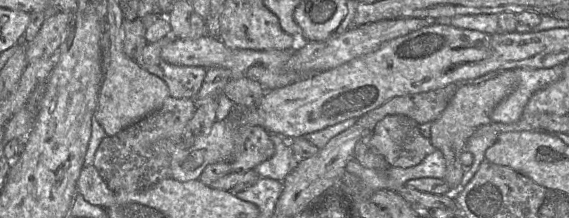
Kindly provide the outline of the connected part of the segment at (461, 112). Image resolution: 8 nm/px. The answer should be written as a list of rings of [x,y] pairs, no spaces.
[[[509,69],[501,71],[497,76],[482,83],[464,84],[457,89],[441,115],[432,122],[429,140],[445,157],[446,176],[444,179],[453,193],[460,189],[465,172],[465,167],[460,161],[460,154],[464,151],[466,141],[480,126],[491,122],[492,111],[516,88],[517,83],[514,69]]]

